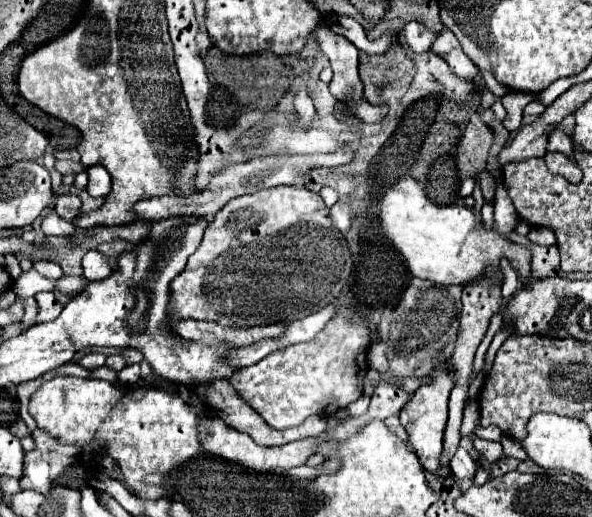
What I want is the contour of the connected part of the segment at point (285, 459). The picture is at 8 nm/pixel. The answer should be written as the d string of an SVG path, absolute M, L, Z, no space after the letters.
M208 413L200 419L200 439L204 441L204 447L210 451L210 453L216 453L232 463L238 463L250 471L256 471L256 473L266 473L266 471L274 471L274 469L292 469L292 467L298 467L302 465L308 455L312 455L316 451L316 439L300 439L300 441L294 441L294 443L288 443L288 445L282 445L282 447L264 447L264 445L256 445L254 439L246 433L240 433L236 431L234 427L226 425L220 417Z

